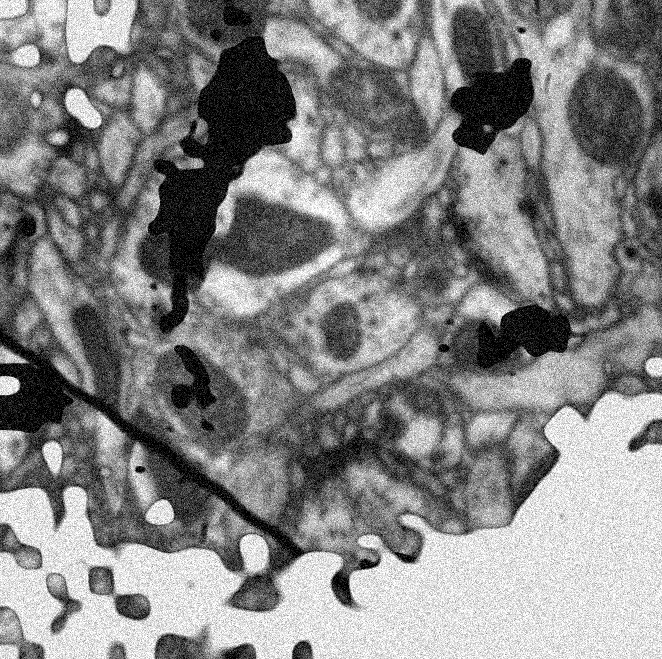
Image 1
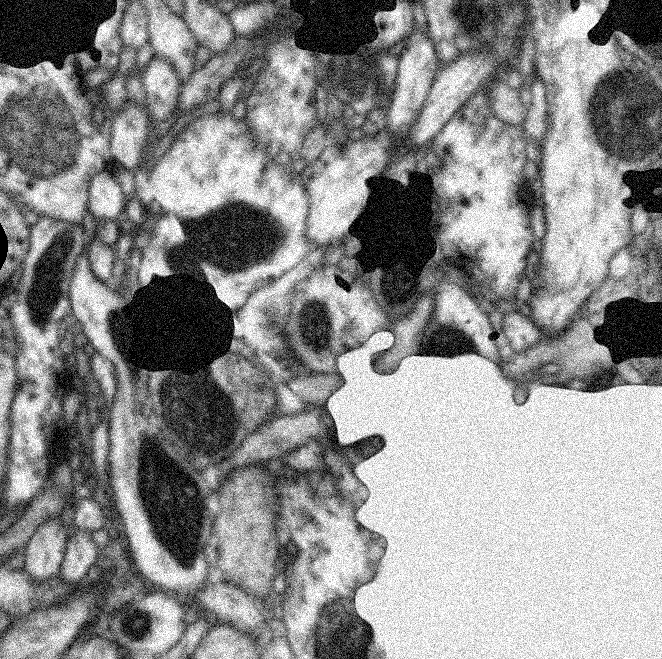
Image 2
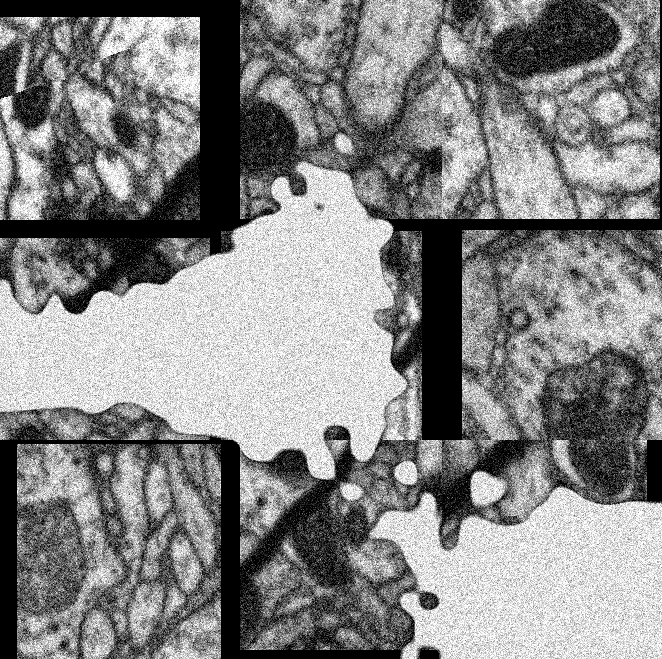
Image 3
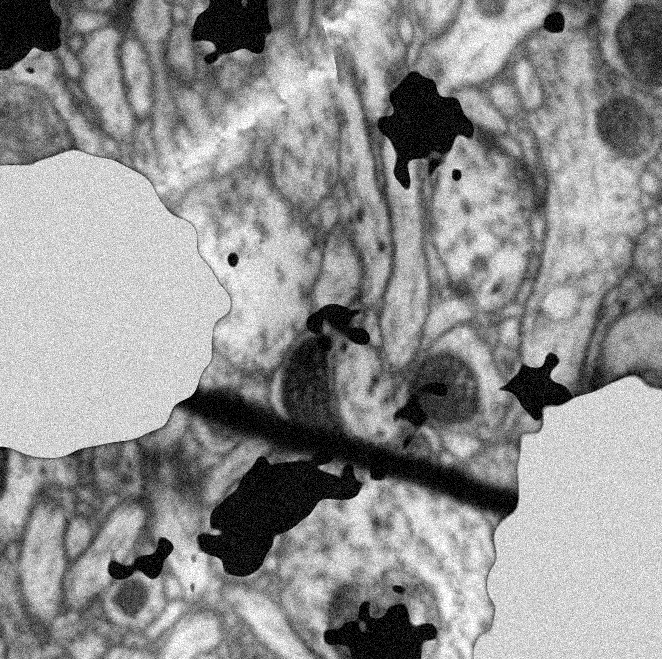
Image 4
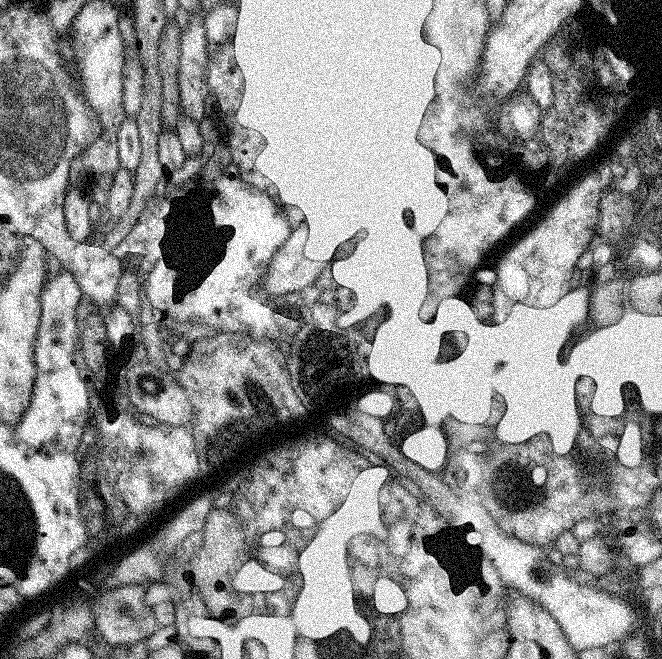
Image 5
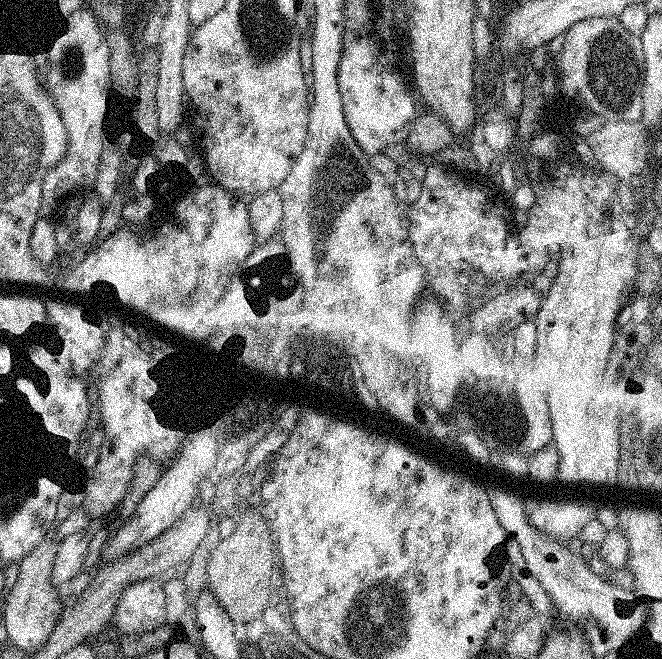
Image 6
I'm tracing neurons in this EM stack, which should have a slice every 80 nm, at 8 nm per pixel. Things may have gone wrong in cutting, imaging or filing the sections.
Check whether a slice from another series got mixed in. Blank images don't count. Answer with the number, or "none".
none

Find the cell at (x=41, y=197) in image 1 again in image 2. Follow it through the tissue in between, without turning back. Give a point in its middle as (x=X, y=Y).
(x=101, y=256)

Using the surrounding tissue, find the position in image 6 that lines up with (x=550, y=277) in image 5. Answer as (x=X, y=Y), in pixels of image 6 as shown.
(x=591, y=332)

